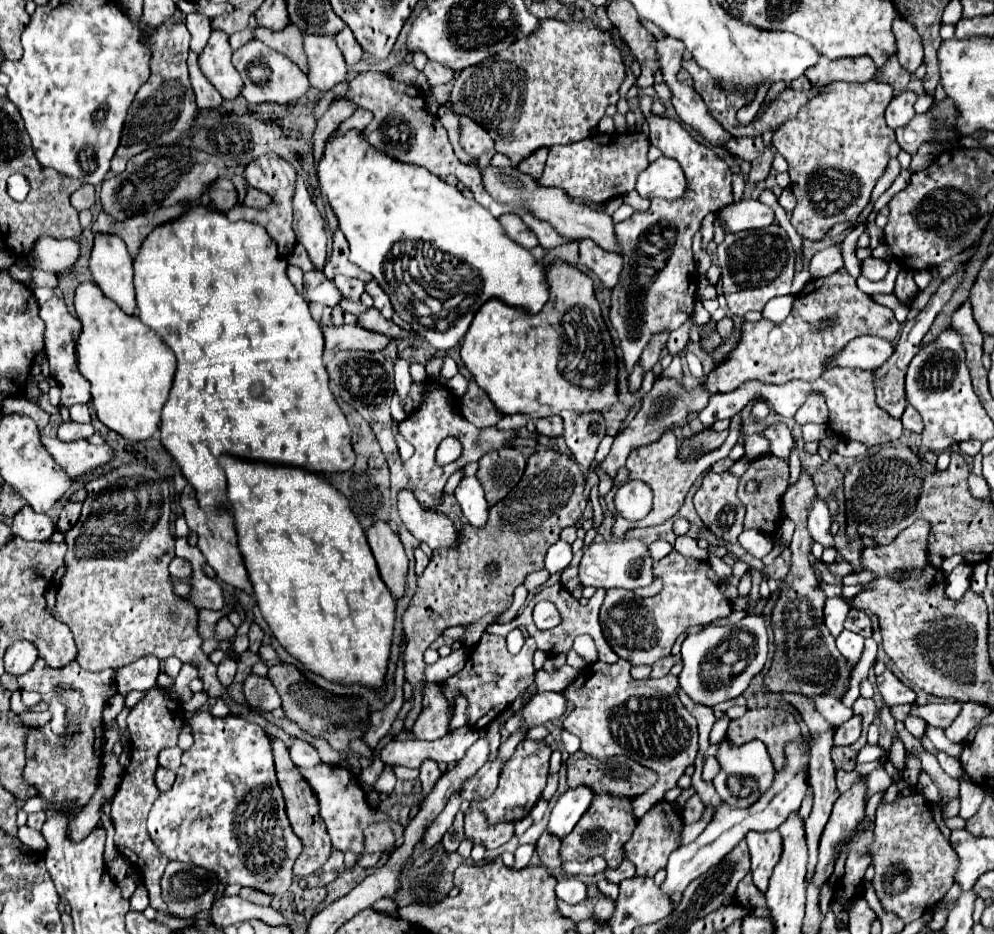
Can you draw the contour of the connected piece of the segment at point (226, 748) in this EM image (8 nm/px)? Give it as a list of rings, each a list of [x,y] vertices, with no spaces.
[[[195,710],[185,712],[185,722],[195,742],[183,752],[173,788],[163,792],[149,812],[147,830],[151,840],[169,860],[191,862],[213,870],[223,884],[241,884],[267,894],[285,894],[293,882],[291,866],[301,854],[301,840],[295,836],[285,816],[283,794],[273,768],[271,738],[259,724],[237,714],[217,718],[211,712]]]

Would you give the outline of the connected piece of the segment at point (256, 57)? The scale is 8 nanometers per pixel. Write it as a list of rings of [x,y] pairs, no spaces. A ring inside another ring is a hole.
[[[251,40],[241,48],[237,48],[233,52],[233,66],[243,78],[241,96],[251,104],[263,104],[263,102],[291,104],[291,102],[297,102],[309,88],[307,74],[297,64],[293,64],[287,56],[265,46],[259,40]]]

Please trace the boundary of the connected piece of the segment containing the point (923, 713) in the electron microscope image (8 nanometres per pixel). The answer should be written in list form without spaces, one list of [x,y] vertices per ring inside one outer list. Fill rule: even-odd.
[[[939,702],[939,704],[927,704],[927,706],[917,706],[911,710],[911,714],[921,716],[929,726],[937,728],[947,728],[951,722],[957,718],[963,702]]]

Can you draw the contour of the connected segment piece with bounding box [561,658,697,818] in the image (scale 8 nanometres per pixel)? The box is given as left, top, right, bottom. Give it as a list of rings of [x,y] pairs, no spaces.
[[[617,660],[613,664],[605,662],[593,662],[581,671],[581,676],[577,677],[569,688],[563,688],[561,694],[573,704],[573,710],[563,718],[563,728],[575,734],[581,740],[581,748],[599,760],[605,760],[607,756],[623,754],[659,774],[659,780],[653,788],[649,788],[645,794],[633,798],[633,810],[635,816],[641,818],[649,808],[653,808],[657,802],[663,800],[665,792],[671,790],[677,780],[683,776],[683,770],[695,762],[697,754],[697,724],[693,716],[685,710],[677,696],[677,678],[667,674],[663,678],[647,678],[647,680],[633,680],[631,674],[631,664],[627,660]]]

